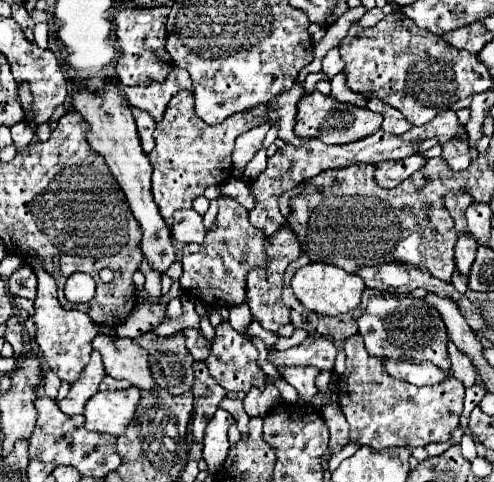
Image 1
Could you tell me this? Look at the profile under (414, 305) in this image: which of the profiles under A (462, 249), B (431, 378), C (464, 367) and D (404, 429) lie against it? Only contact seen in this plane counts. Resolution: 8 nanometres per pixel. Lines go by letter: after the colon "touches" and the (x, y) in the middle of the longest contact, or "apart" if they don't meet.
A: apart
B: touches (418, 362)
C: touches (448, 357)
D: touches (366, 347)

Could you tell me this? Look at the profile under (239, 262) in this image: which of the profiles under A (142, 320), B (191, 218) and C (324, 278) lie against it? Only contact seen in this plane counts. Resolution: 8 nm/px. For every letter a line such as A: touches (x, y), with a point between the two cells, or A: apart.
A: touches (180, 286)
B: touches (196, 243)
C: apart

